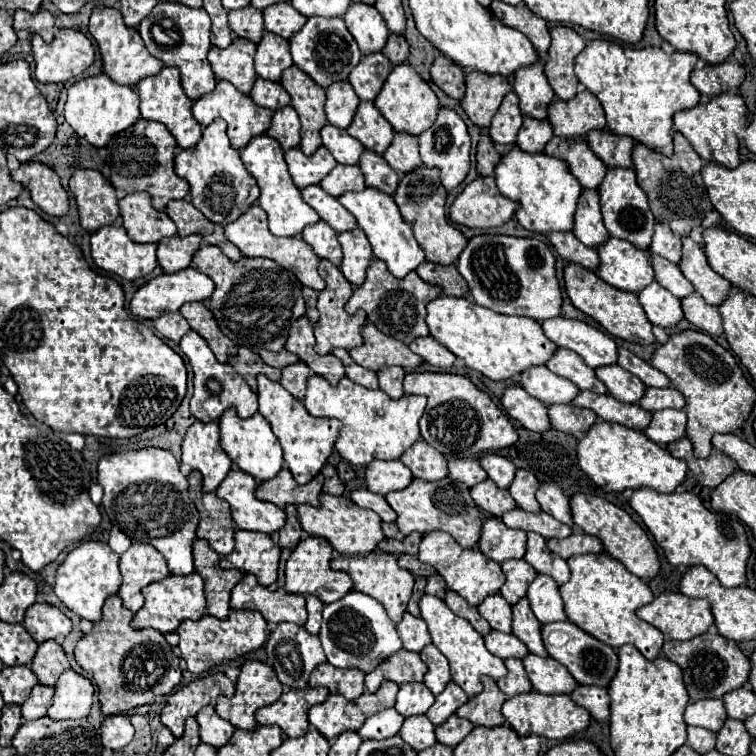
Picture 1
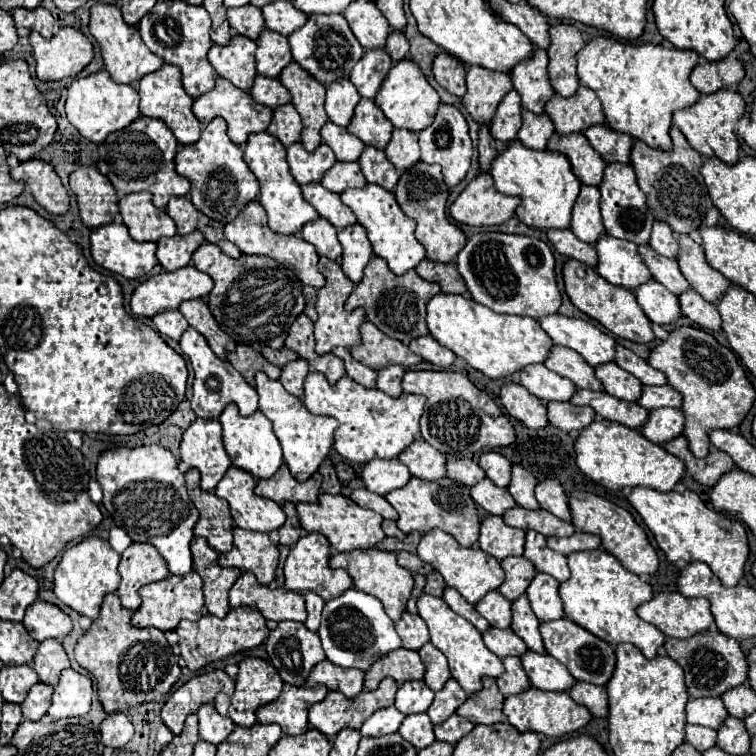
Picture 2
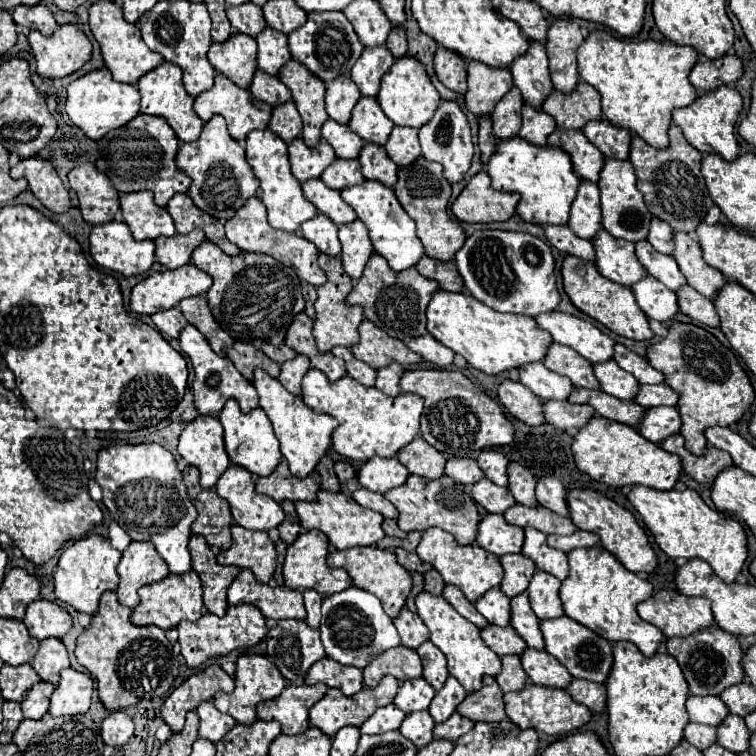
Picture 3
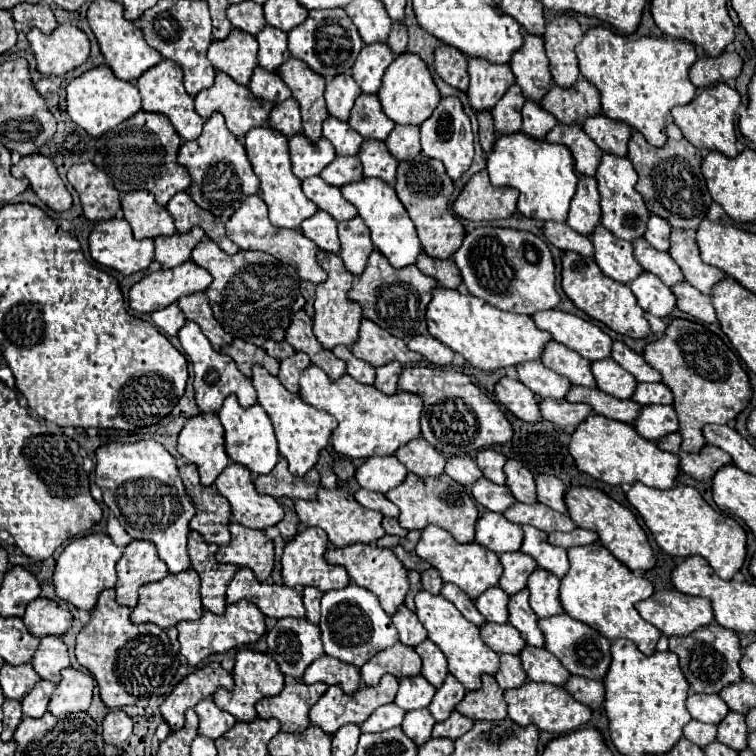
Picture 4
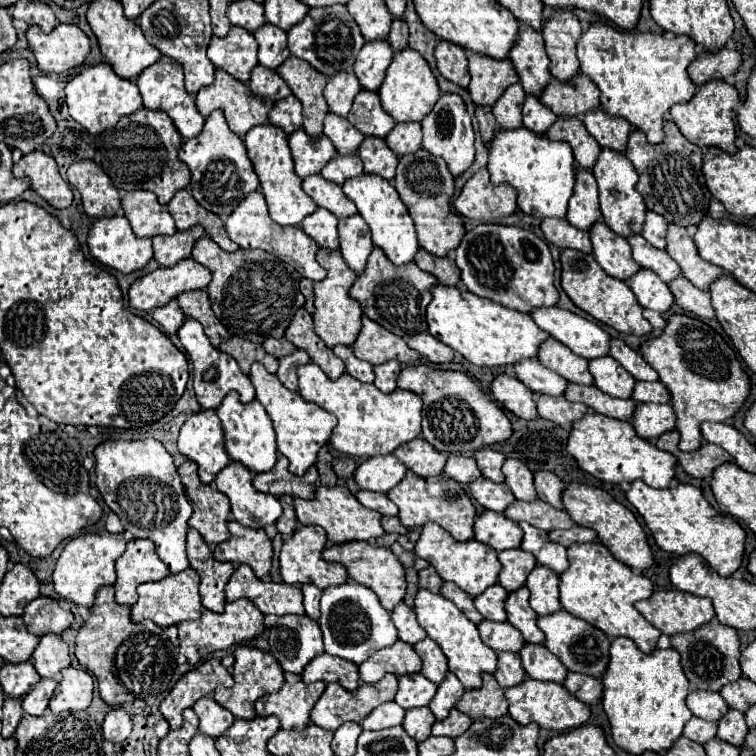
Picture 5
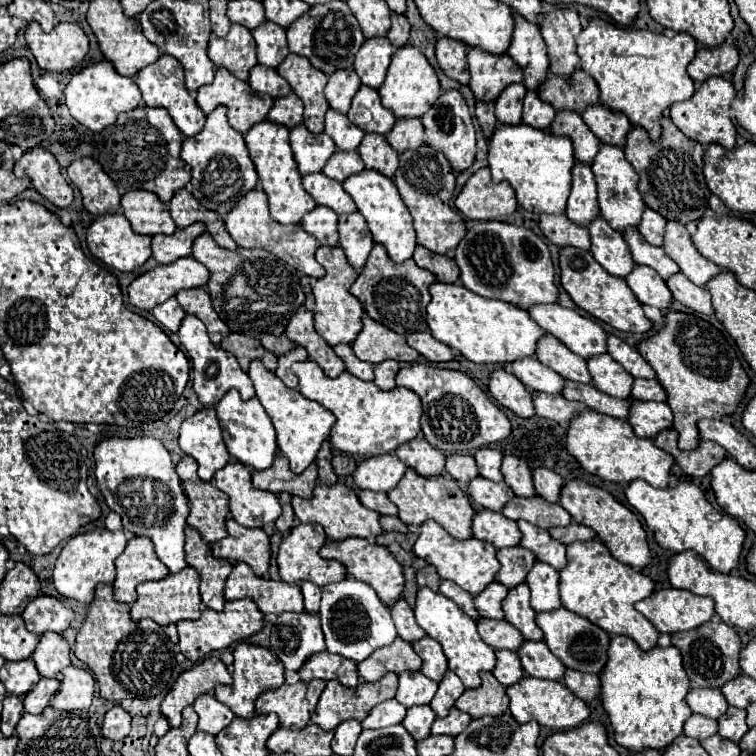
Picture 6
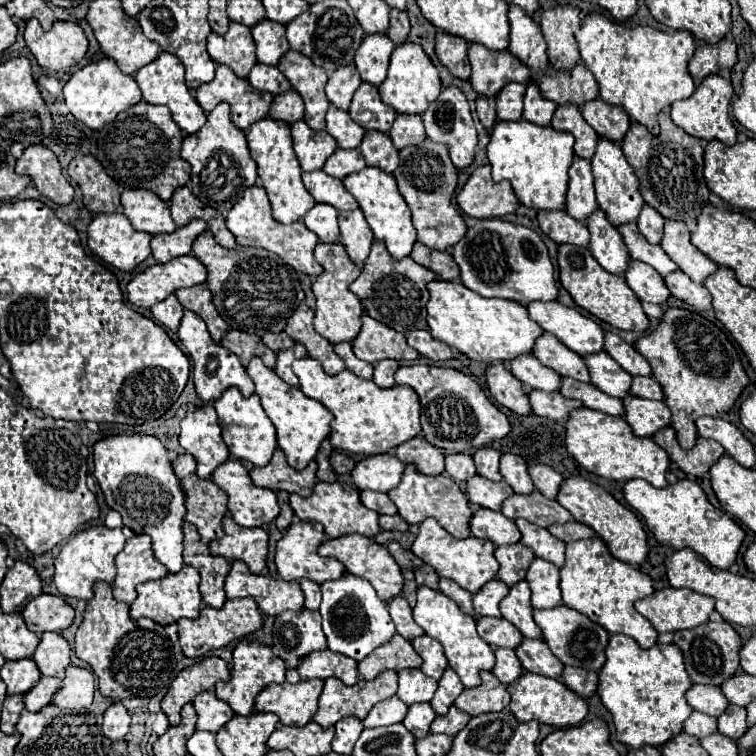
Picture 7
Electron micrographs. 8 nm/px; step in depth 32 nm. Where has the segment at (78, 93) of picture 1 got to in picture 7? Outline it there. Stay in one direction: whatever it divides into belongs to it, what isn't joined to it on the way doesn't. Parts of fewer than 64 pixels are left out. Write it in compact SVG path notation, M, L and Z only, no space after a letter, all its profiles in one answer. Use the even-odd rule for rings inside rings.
M104 56L96 62L86 64L84 68L70 76L70 80L64 86L64 100L68 110L80 122L84 122L92 130L100 130L104 124L112 122L118 116L118 112L130 108L132 104L138 104L142 100L142 92L140 86L134 82L134 76L124 74L118 68L116 60Z

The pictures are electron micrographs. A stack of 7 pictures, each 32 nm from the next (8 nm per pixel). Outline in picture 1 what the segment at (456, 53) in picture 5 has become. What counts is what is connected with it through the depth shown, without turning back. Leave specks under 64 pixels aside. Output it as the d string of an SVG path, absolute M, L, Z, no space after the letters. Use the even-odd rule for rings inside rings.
M438 56L432 64L432 80L452 98L462 98L464 96L464 70L456 68L456 64L452 64L452 60L448 60L446 56Z

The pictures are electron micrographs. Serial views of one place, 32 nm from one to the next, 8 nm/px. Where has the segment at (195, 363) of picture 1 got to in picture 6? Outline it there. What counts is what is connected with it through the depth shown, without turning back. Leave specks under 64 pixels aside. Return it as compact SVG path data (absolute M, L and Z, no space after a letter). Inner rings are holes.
M186 314L184 320L182 320L182 326L178 330L178 338L180 338L180 344L186 348L190 360L192 360L194 390L198 394L198 400L204 406L214 406L220 400L220 396L224 396L230 388L240 390L242 400L248 400L248 398L254 396L252 380L246 376L246 372L240 368L238 360L230 352L226 352L220 346L216 346L216 344L210 342L208 332L204 328L204 322L200 322L200 318L196 318L192 314Z

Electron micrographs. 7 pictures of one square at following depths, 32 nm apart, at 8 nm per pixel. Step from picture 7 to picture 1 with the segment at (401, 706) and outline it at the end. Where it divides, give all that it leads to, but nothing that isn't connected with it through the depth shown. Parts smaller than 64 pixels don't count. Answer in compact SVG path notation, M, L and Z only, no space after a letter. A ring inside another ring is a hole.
M386 708L386 710L380 710L374 716L370 716L364 722L364 726L358 730L358 734L362 738L382 740L382 738L388 738L388 736L398 734L402 722L404 722L404 718L400 716L400 712L396 712L394 708Z

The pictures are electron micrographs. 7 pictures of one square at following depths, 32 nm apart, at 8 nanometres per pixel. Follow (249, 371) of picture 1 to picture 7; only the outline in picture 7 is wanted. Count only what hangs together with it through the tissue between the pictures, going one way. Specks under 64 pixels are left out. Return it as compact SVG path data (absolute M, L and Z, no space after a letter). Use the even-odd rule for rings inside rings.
M228 330L220 344L224 348L228 348L230 352L234 352L244 366L250 362L252 356L260 356L268 368L276 366L276 354L256 334L248 334L248 332L240 332L240 330Z

